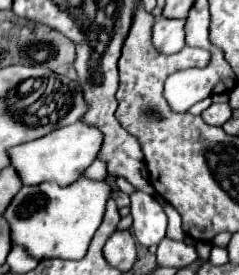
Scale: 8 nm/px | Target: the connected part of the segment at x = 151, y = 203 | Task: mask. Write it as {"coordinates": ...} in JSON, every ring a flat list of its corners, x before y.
{"coordinates":[[136,190,132,196,132,232,142,246,158,244,166,234,166,214,154,196]]}

